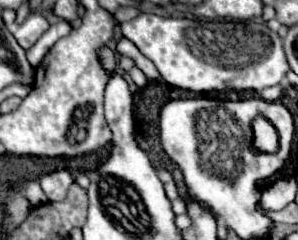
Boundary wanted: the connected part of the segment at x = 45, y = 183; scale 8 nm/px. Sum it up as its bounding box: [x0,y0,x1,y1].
[40,171,74,201]

